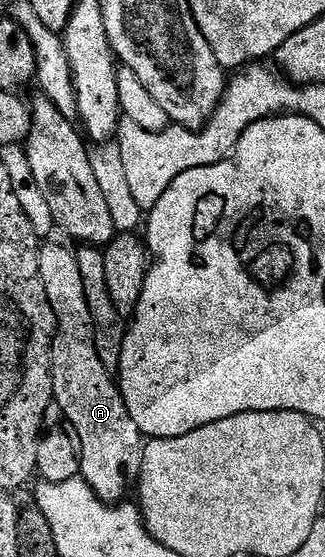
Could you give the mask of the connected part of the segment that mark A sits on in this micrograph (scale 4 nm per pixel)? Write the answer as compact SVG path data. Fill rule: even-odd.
M44 244L39 250L41 263L41 283L45 283L45 295L49 295L49 303L55 316L55 339L51 343L51 374L53 375L53 401L63 413L66 424L71 424L79 446L79 468L83 480L89 483L91 490L103 501L119 503L124 500L127 488L136 484L141 463L145 438L137 423L129 415L125 407L125 399L121 395L116 378L101 363L97 356L97 343L93 343L93 319L89 315L89 303L85 303L85 287L81 284L81 270L77 267L77 259L72 250L63 245Z

